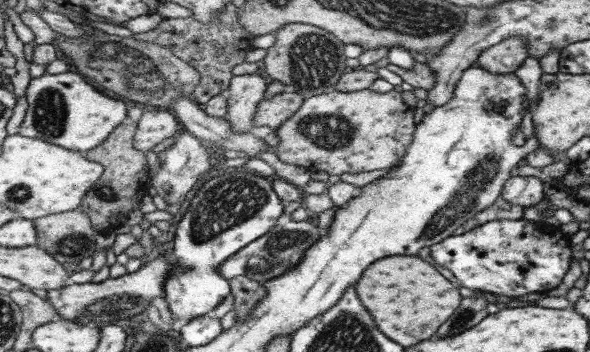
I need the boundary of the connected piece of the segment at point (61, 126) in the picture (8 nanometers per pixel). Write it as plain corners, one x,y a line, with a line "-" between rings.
73,69
30,78
24,98
27,104
25,117
17,133
77,153
98,146
124,120
129,107
128,103
94,89

